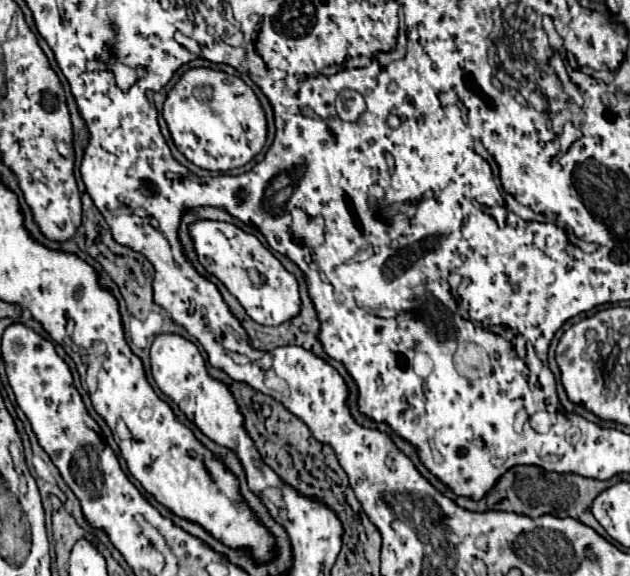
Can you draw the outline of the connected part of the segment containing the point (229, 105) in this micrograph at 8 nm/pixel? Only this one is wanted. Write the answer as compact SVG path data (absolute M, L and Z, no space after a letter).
M209 67L187 69L163 103L163 119L175 147L197 167L229 171L249 163L265 145L265 113L253 89L239 77Z

